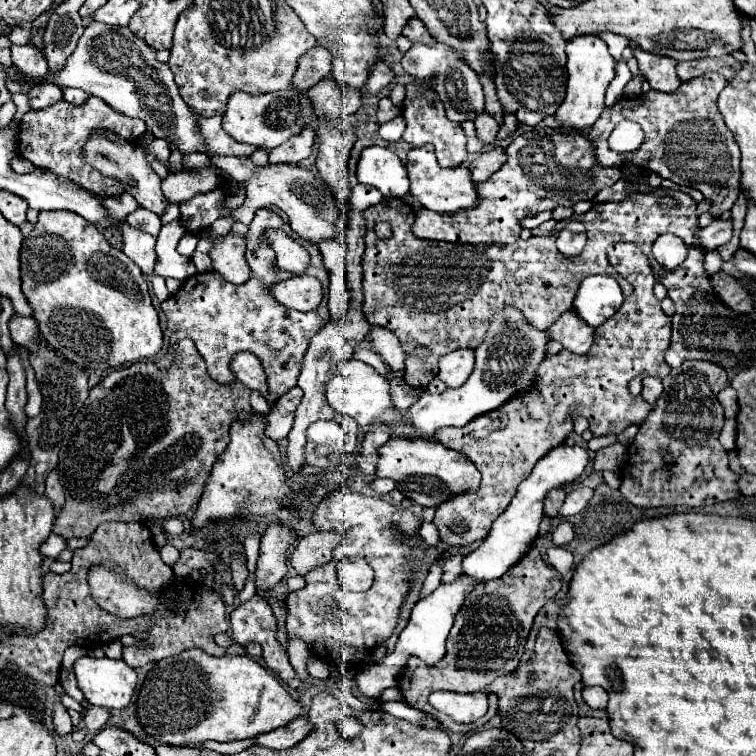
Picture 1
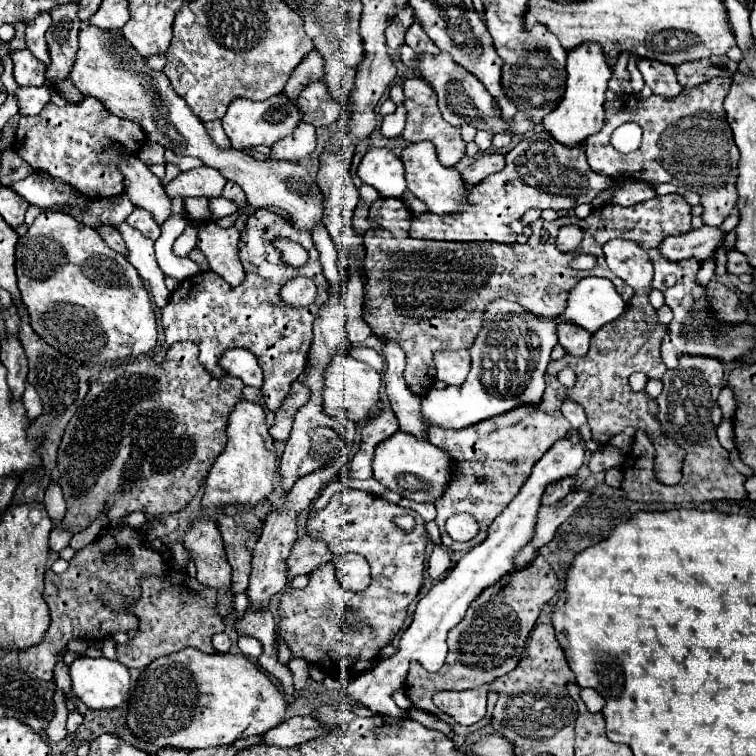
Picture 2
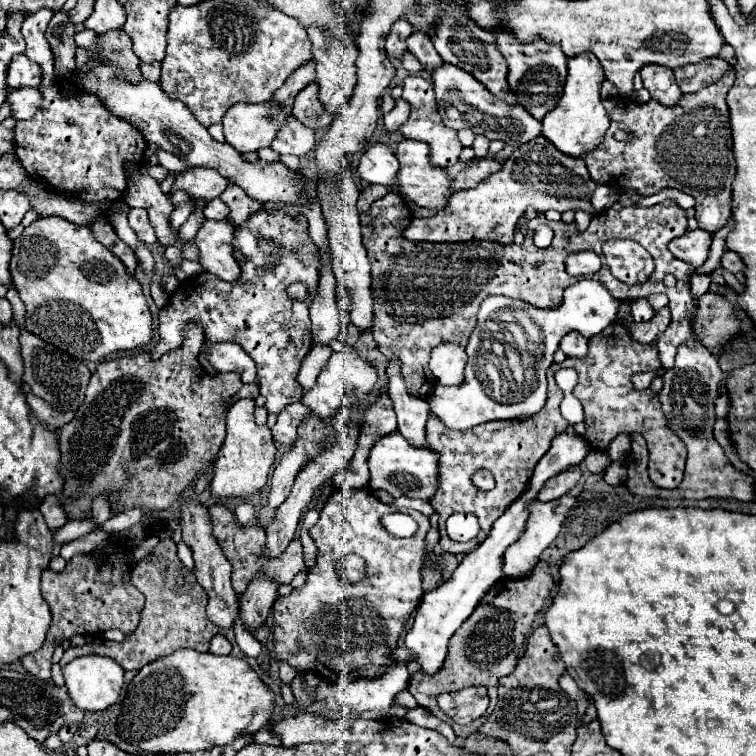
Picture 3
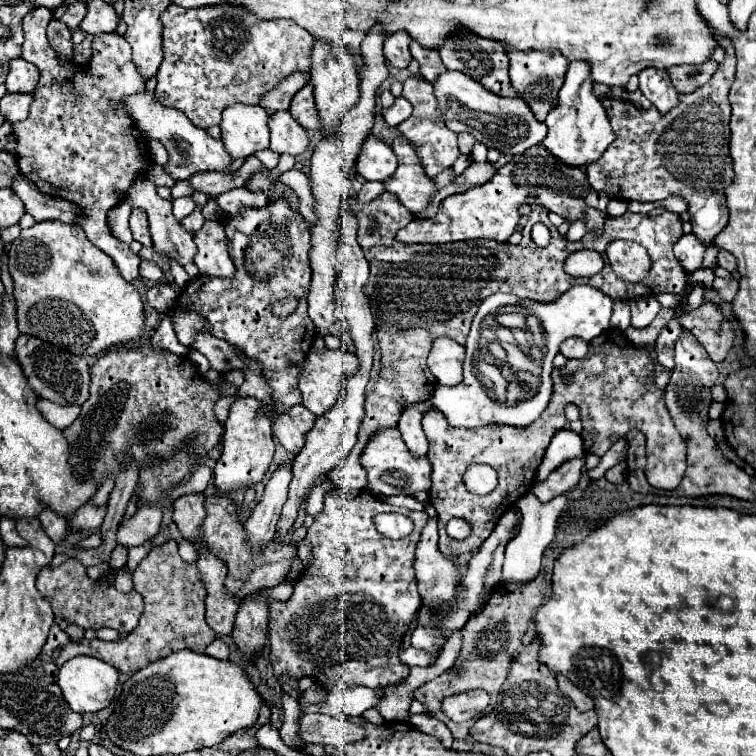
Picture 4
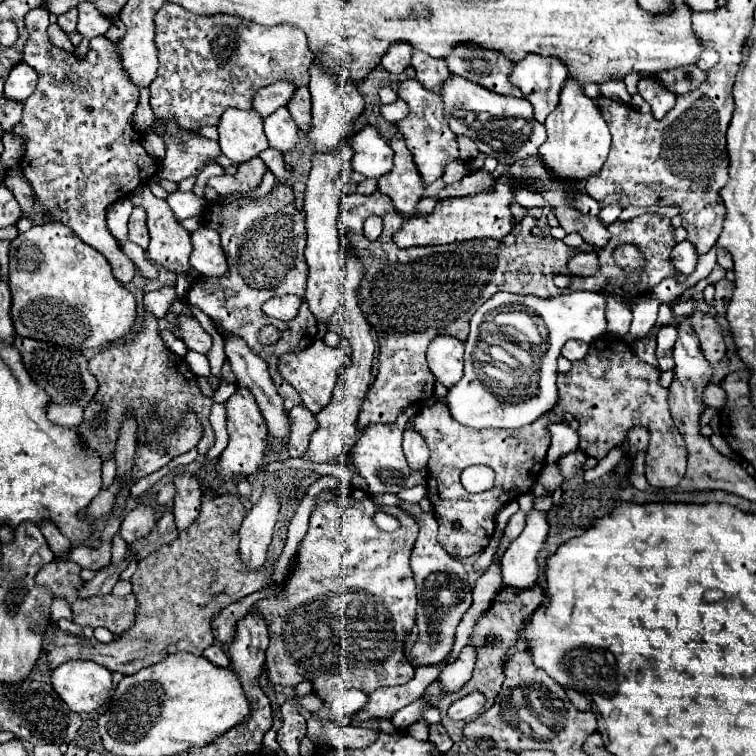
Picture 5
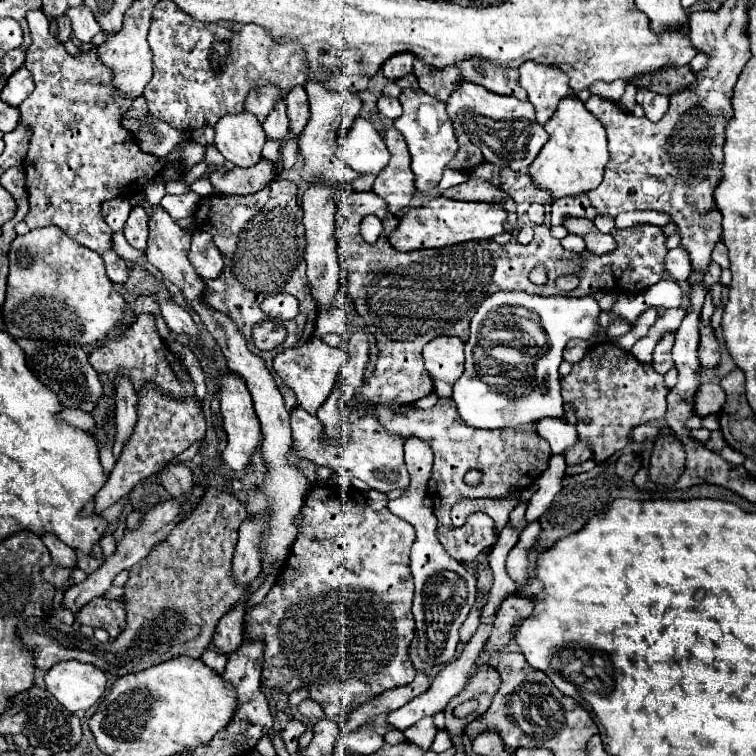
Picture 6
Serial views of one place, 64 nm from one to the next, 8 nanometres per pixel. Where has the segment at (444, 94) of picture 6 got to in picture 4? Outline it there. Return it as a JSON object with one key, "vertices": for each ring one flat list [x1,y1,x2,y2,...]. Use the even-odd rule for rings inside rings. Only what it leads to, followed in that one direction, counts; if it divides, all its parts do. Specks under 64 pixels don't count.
{"vertices":[[414,40,410,42,410,52,412,52,412,58,420,64,420,76,426,82,432,84,440,74,446,72,446,66,442,64,438,52,428,52,426,48,420,48,420,44,416,44]]}

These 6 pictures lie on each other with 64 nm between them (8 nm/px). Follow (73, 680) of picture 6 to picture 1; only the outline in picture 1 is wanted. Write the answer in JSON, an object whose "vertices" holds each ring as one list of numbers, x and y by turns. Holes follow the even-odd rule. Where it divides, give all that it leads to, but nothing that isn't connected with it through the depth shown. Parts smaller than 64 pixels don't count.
{"vertices":[[78,658,74,662,78,688,92,706,126,708,136,688,136,672,124,660]]}

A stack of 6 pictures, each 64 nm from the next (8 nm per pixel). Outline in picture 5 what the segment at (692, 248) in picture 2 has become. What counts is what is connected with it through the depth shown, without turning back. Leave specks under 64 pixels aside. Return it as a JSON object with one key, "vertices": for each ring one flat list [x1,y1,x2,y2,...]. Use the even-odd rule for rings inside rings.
{"vertices":[[688,240,676,244,670,252,670,260,676,268,678,274,684,274,684,276,690,276,696,268,696,262,698,262,698,256,696,256,696,250,692,248,692,244,688,244]]}

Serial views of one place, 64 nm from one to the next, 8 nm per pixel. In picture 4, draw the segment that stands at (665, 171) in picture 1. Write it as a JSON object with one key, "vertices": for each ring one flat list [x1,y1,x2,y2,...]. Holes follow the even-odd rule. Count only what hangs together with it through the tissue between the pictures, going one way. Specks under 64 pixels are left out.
{"vertices":[[708,24,712,36,716,38,718,46,724,48,726,58,718,64,716,74,712,80,704,86,700,86,692,94,680,94,680,102,676,108,672,108,668,114,660,116,656,108,650,110,638,110,632,102,626,100,614,100,614,98,600,98,610,126,616,134,616,140,610,144,610,148,604,152,600,158,600,164,590,164,586,168,590,188,598,194,606,194,608,198,614,200,624,200,624,202,660,202,670,196,680,196,688,204,688,214,690,214,690,224,692,224,692,234,704,244,710,246,712,240,722,232,722,228,728,222,728,208,726,208,726,196,724,190,732,182,732,158,730,158,730,148,728,148,728,138,730,138,730,100,728,92,734,80,736,72,736,52,732,46,732,40,726,38,722,32,712,28]]}

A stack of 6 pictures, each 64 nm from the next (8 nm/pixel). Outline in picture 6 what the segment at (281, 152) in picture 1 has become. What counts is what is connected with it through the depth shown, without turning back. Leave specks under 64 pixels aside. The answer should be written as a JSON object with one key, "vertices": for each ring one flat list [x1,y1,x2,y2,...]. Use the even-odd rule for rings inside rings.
{"vertices":[[276,100,274,108,270,110,270,114,268,114,268,118,262,126,264,126,264,132,266,132,268,138,286,140,288,116,286,116,286,108,284,108,284,100]]}

